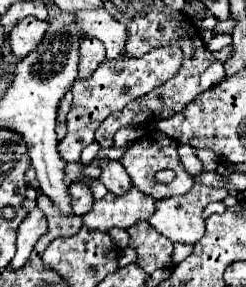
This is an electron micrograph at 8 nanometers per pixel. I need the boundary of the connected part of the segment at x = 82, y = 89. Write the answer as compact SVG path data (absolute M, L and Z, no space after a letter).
M163 46L159 48L159 56L145 56L145 58L133 58L127 52L119 54L119 58L105 58L95 74L87 78L85 82L75 80L73 84L73 104L67 114L67 134L59 142L59 156L65 162L79 162L81 150L91 144L95 138L95 130L99 124L115 110L121 110L127 106L127 102L139 98L141 94L147 94L149 90L161 86L165 80L173 78L181 66L183 52L179 46Z

